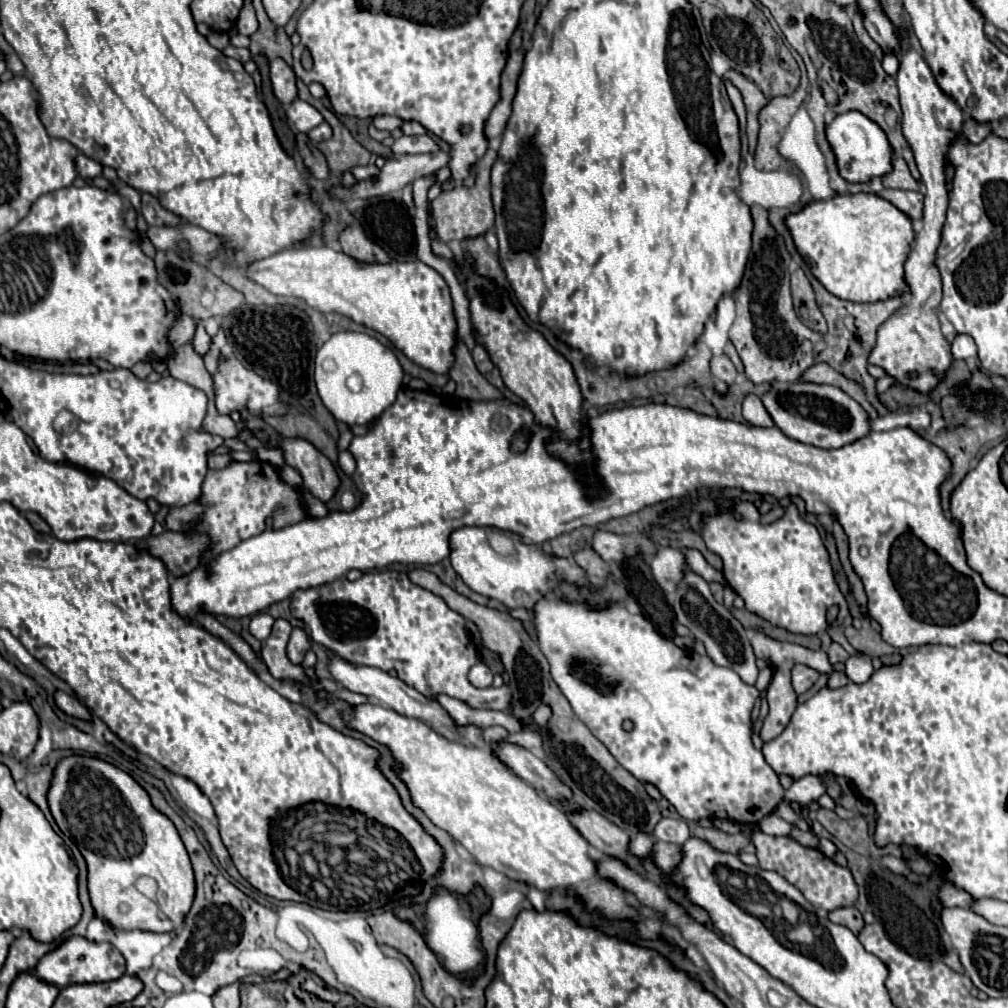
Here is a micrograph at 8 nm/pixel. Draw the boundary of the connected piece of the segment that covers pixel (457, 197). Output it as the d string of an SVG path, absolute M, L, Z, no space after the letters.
M488 150L484 154L484 158L476 164L476 184L472 188L456 186L448 192L442 192L438 198L434 198L430 202L432 216L436 218L438 236L442 238L442 242L464 240L464 238L484 234L494 224L494 210L492 210L492 202L490 202L490 168L492 168L494 160L496 160L496 152Z

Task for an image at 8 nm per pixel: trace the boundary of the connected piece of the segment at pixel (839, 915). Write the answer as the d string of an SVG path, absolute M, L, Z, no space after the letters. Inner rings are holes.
M844 906L844 908L836 908L836 910L828 912L828 920L834 924L840 924L840 926L846 926L854 934L858 934L864 926L862 914L854 906Z

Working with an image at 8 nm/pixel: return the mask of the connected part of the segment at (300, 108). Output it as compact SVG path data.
M294 100L290 104L290 108L286 110L286 118L288 122L292 122L300 132L308 132L314 126L318 126L324 118L320 116L320 112L316 108L312 108L310 104L306 104L304 100Z

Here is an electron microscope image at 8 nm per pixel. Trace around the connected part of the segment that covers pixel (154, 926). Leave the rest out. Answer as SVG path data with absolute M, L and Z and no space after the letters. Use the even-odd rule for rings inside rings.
M66 756L58 760L58 766L54 768L54 782L50 784L48 806L58 828L76 842L86 860L90 900L98 918L122 930L140 928L152 932L168 932L182 926L184 916L194 900L194 874L188 852L178 838L176 826L170 822L170 818L166 818L166 814L154 810L146 790L128 772L96 756ZM140 876L150 876L158 882L158 902L146 898L136 890L134 882Z

